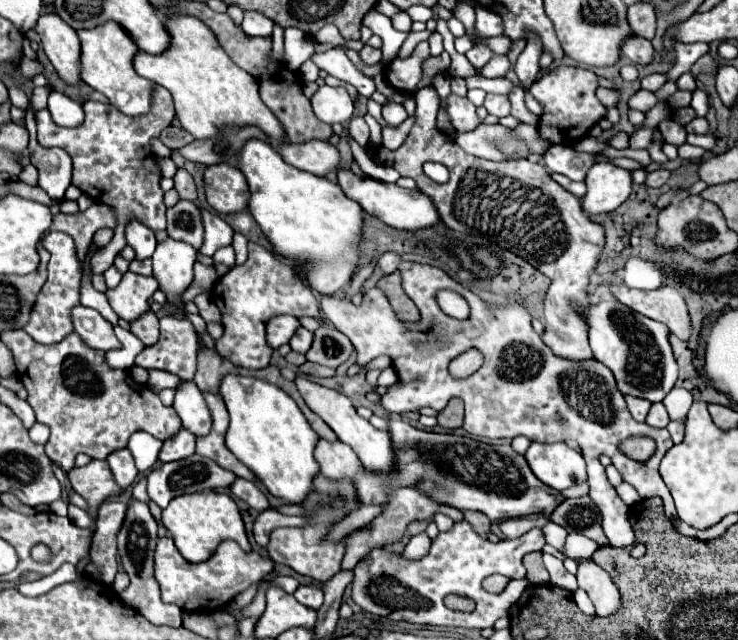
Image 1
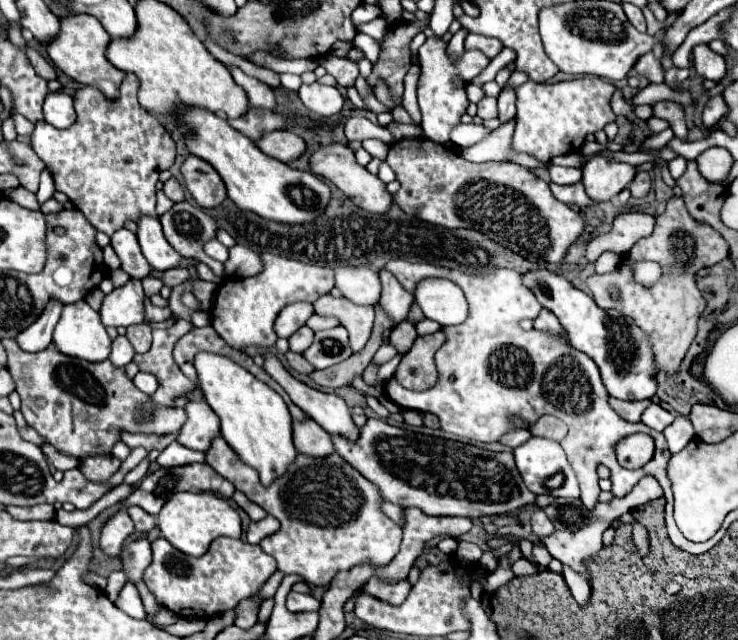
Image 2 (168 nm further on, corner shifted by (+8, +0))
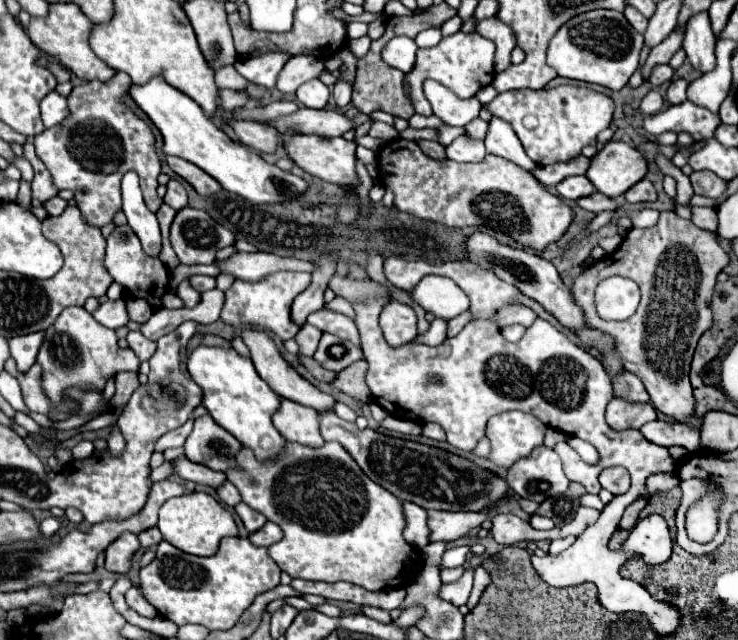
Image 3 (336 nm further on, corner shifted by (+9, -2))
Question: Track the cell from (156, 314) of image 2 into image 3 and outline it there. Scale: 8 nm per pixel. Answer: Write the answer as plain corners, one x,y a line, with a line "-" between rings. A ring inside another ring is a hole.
126,298
126,308
128,308
130,318
140,324
144,324
154,314
152,306
144,298

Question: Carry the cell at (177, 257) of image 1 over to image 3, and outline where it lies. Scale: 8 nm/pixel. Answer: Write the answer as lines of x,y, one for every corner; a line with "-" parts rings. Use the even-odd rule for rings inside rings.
126,172
122,178
122,210
128,218
128,226
140,238
142,248
148,256
158,258
162,252
162,236
156,214
150,212
142,200
136,172

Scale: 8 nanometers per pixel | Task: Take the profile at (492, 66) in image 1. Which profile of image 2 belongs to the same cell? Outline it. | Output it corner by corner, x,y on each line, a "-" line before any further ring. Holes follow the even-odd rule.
427,38
425,44
419,48
419,66
421,66
421,78
419,78
419,106
423,114
423,134
437,142
445,144
449,142
449,132
453,126
459,124
461,114
465,114
469,100
465,94
465,86
489,64
489,58
481,50
465,50
461,58
451,60
447,54
447,42
443,38
-
455,78
463,80
461,86
455,86

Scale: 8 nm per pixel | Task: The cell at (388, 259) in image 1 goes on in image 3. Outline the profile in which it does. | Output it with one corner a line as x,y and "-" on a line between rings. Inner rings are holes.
390,298
388,304
384,304
382,314
380,314
380,326
382,326
386,342
392,348
408,344
418,334
414,308
394,298

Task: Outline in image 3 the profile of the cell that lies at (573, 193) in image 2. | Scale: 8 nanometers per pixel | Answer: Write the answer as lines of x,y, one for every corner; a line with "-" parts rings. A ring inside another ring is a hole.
594,192
592,196
582,196
582,198
576,200
576,204
580,208
584,208
584,210
594,212
594,214
598,214
602,210
614,210
614,208
618,208
618,204
614,200
610,200
606,196
600,196
600,192

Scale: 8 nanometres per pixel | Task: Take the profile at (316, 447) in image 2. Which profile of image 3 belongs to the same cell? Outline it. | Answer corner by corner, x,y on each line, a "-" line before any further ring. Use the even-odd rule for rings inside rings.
282,400
272,422
288,442
298,442
310,448
320,448
324,444
320,434
320,414
312,408
292,404
292,400

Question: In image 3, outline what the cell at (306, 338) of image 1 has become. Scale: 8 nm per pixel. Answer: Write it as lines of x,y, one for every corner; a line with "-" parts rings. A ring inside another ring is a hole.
304,324
298,334
294,336
294,340
298,342
298,348
300,348
300,356
312,356
312,352
316,350
316,344
320,342
320,336
322,332
310,324

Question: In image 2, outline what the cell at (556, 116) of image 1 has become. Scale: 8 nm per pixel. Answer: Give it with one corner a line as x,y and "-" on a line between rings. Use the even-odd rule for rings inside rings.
589,76
557,84
537,84
537,82
521,84
519,88
515,88
517,116
513,148
517,152
531,154
541,162
549,162
551,158
561,154
579,152
587,134
595,134
615,120
615,114
609,104
613,92
615,86
611,82

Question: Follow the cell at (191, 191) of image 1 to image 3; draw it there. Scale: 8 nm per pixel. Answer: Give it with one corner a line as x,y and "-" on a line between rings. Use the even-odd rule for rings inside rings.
170,180
166,188
168,188
168,190
166,190
166,196
164,196
164,202
166,202
168,206
172,206
174,210
184,208
184,206
186,206
186,200
188,200
184,186
182,186
178,180

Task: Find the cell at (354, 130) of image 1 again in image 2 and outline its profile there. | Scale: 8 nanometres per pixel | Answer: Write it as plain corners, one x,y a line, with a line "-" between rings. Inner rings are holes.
355,116
345,122
345,136
347,140
365,140
365,138
377,138
385,144
393,144
393,134
389,128
383,128
379,124
371,124
367,118

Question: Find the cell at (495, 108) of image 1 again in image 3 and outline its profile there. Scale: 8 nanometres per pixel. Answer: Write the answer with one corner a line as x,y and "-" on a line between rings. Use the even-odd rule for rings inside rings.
474,118
472,122
466,124
466,132
474,138
484,138
486,130
488,130
488,122
484,122
482,118

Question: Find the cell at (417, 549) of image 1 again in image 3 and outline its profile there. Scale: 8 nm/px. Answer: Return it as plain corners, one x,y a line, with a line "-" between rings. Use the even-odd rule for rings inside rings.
362,606
362,612
372,616
374,620
380,620
380,622
390,622
390,612
388,610
382,610
382,608
372,608
372,606

